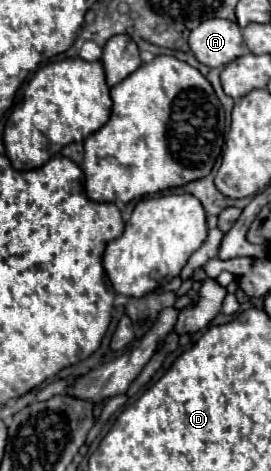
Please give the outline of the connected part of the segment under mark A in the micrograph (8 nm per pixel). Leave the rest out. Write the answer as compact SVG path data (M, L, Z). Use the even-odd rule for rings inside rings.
M211 18L189 34L189 48L195 58L211 68L225 66L235 58L247 54L237 22Z

